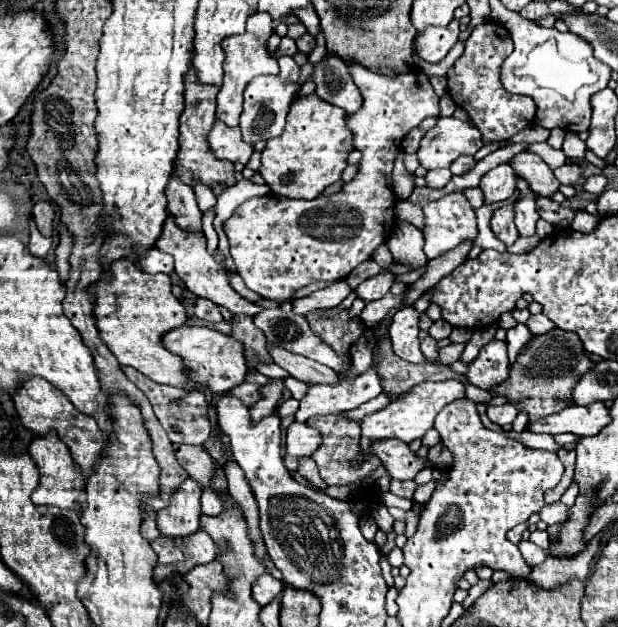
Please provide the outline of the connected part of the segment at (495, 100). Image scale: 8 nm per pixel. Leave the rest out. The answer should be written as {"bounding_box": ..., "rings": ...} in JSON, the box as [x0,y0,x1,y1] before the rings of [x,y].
{"bounding_box":[446,20,534,142],"rings":[[[490,20],[482,26],[476,26],[464,46],[464,54],[446,74],[448,94],[456,106],[468,112],[470,122],[482,132],[482,142],[500,142],[530,126],[534,120],[534,102],[530,102],[526,96],[506,92],[500,84],[500,66],[512,50],[512,38],[508,38],[508,32]]]}

